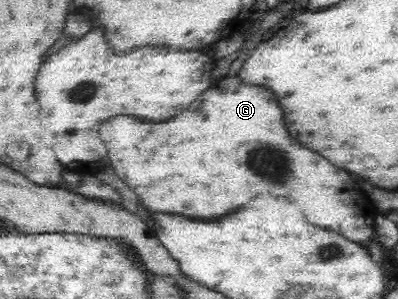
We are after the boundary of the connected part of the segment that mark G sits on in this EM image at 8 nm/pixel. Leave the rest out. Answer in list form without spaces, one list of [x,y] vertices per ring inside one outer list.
[[[228,76],[216,82],[212,88],[208,88],[208,92],[202,92],[186,112],[180,112],[168,122],[150,124],[150,122],[138,122],[132,116],[116,116],[112,120],[106,120],[100,126],[100,136],[106,142],[110,164],[114,166],[116,174],[142,198],[144,206],[154,212],[184,214],[188,218],[212,220],[216,216],[234,212],[236,208],[240,208],[250,198],[262,192],[264,194],[272,192],[274,196],[282,196],[290,202],[292,200],[298,202],[300,198],[304,198],[300,190],[318,186],[318,192],[322,190],[326,194],[324,202],[328,204],[336,202],[338,216],[346,214],[344,216],[346,220],[344,224],[338,224],[334,222],[338,218],[306,218],[308,222],[328,226],[330,230],[336,230],[342,236],[361,245],[366,244],[368,238],[372,238],[376,212],[370,203],[365,201],[361,192],[360,194],[356,192],[356,188],[342,188],[342,184],[348,180],[348,172],[334,168],[326,158],[304,148],[300,142],[296,142],[288,134],[284,124],[284,112],[276,96],[272,96],[268,88],[252,88],[252,84],[240,84],[236,76]]]

